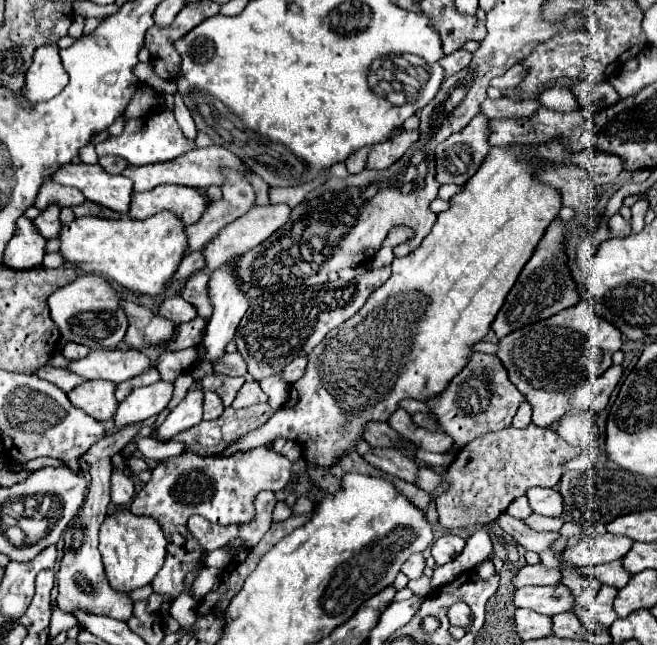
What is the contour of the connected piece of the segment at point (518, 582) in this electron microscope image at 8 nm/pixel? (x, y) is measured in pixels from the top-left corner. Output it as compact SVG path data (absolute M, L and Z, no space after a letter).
M542 563L526 565L514 577L516 587L524 587L524 585L558 585L560 581L562 581L562 573L558 569L548 569Z

